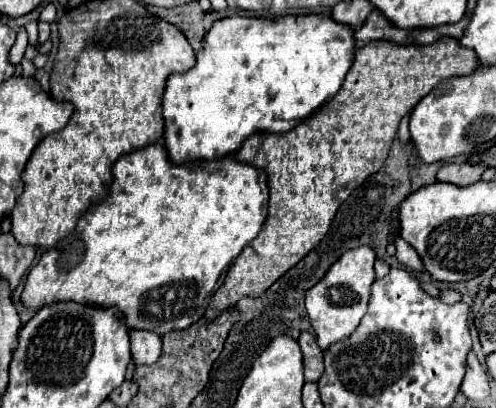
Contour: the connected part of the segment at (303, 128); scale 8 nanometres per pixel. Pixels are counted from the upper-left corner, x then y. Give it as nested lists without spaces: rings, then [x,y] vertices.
[[[441,37],[433,45],[409,45],[399,47],[389,41],[371,41],[355,53],[355,61],[339,89],[339,93],[325,105],[321,105],[311,117],[289,133],[255,133],[251,135],[239,153],[237,161],[265,169],[269,185],[269,213],[259,235],[241,251],[231,265],[223,285],[213,293],[211,305],[205,309],[205,319],[213,321],[221,311],[231,309],[243,297],[261,297],[283,273],[295,267],[329,231],[331,221],[339,205],[359,187],[371,173],[375,173],[389,155],[391,143],[397,135],[399,121],[407,115],[439,81],[459,75],[469,75],[477,69],[477,59],[471,49],[459,47],[457,39]]]

